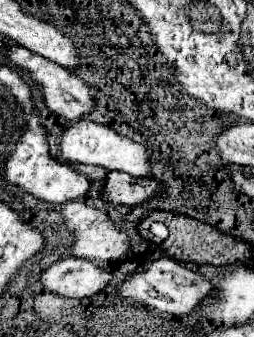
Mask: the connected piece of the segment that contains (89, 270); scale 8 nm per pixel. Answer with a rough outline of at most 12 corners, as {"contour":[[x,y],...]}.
{"contour":[[63,258],[41,270],[53,294],[83,298],[111,280],[107,268]]}

